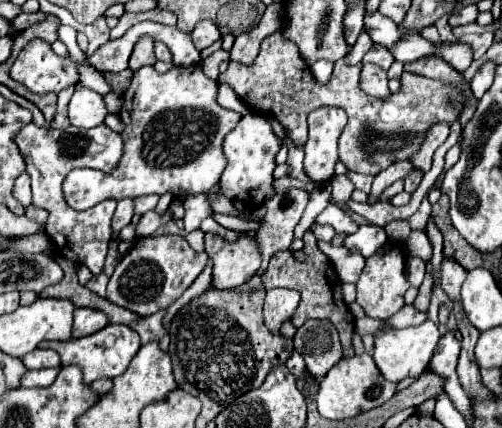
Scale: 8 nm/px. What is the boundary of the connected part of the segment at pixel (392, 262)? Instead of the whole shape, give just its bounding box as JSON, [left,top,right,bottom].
[357,240,409,318]

